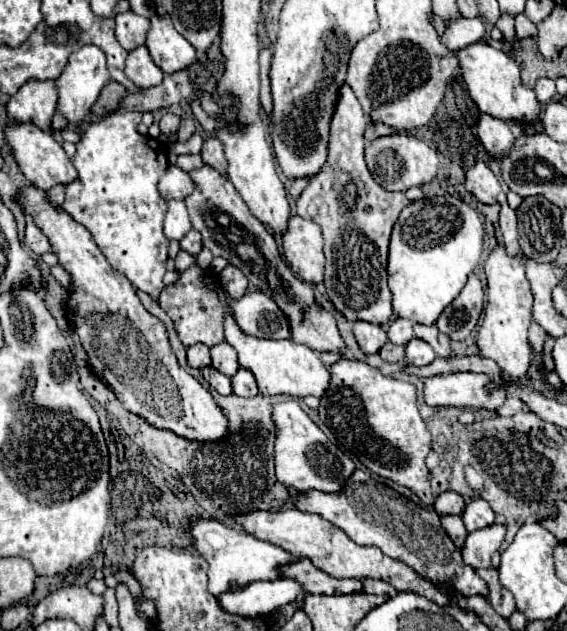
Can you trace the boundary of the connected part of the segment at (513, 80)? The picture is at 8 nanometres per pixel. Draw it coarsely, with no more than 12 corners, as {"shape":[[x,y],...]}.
{"shape":[[484,41],[460,49],[464,85],[482,113],[528,131],[536,91]]}

